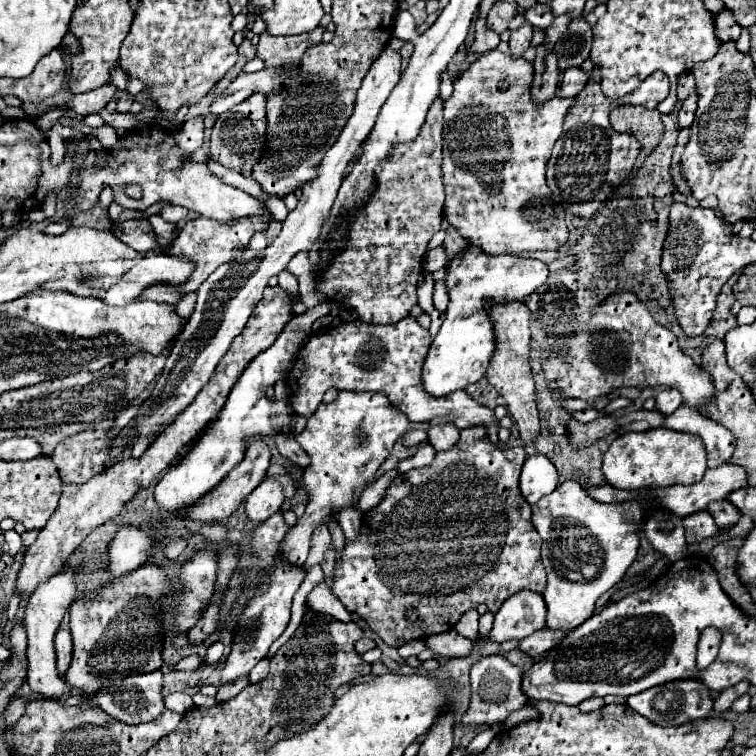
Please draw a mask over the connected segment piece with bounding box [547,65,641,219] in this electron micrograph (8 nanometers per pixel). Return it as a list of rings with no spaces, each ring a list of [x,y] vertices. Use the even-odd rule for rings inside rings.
[[[593,67],[587,85],[577,95],[577,101],[569,109],[563,135],[553,147],[553,155],[547,163],[547,185],[555,201],[571,215],[591,219],[597,209],[615,195],[621,183],[631,175],[633,165],[641,153],[641,145],[633,133],[619,133],[609,123],[609,111],[615,101],[601,91],[601,69]]]

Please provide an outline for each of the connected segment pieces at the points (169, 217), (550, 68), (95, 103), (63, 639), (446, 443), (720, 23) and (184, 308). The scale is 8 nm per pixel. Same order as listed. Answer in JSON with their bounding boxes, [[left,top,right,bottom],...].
[[161,203,187,223],[533,43,559,103],[67,85,115,117],[55,629,73,675],[429,423,459,451],[715,9,741,41],[175,293,195,317]]

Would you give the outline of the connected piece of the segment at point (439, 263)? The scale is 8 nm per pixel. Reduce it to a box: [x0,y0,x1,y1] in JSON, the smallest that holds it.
[425,245,449,273]

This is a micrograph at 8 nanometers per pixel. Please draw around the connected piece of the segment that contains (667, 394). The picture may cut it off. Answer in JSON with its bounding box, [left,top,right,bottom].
[657,389,681,415]

